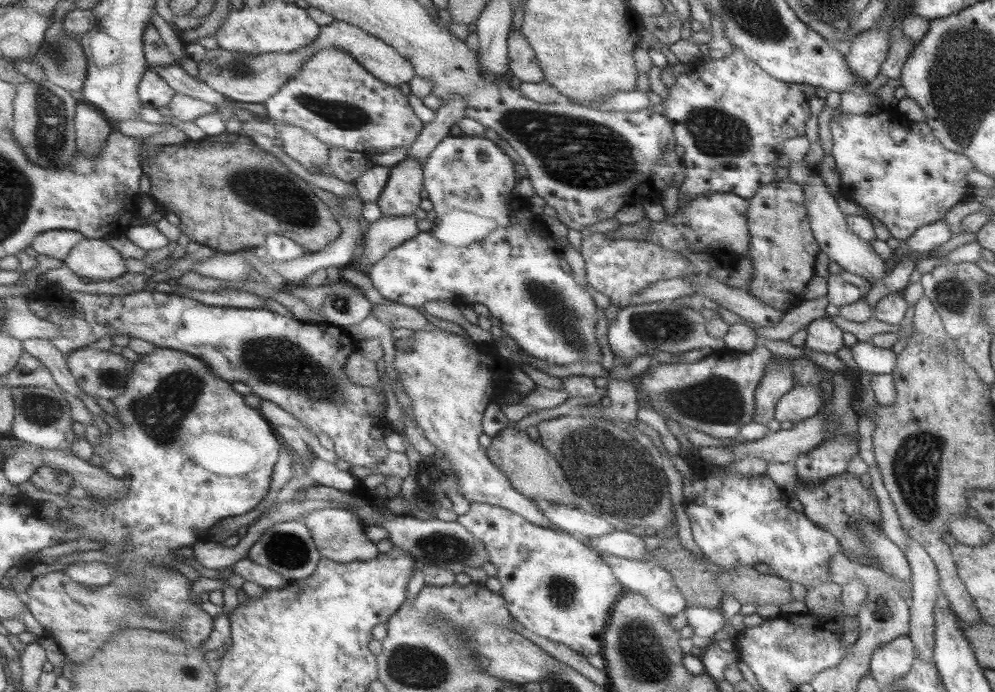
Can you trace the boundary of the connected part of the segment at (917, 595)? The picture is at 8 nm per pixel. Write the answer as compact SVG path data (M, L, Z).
M905 535L905 541L907 547L905 548L904 555L906 556L911 574L909 576L910 582L910 604L909 604L909 632L907 637L911 639L913 643L914 653L917 653L919 659L923 659L925 663L934 663L933 661L933 643L934 643L934 618L933 607L936 598L936 592L938 591L938 574L933 564L933 561L929 558L927 551L923 547L919 546L919 543L915 543L915 540L908 538Z

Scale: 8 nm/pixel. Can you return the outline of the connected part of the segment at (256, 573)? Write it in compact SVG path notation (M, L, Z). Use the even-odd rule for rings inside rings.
M250 557L237 561L233 565L232 572L240 575L244 581L252 581L265 590L285 588L291 581L282 574L255 562Z

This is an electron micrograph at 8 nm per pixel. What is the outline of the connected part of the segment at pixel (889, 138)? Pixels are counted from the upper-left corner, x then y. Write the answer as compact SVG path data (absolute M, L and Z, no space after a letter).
M896 108L869 115L844 114L839 110L829 118L829 130L832 136L831 155L840 176L840 194L852 200L875 216L883 226L886 226L891 237L898 241L907 241L911 233L920 226L942 220L945 213L964 200L969 190L967 171L973 169L973 164L967 156L947 150L931 134L931 129L925 122L911 122Z

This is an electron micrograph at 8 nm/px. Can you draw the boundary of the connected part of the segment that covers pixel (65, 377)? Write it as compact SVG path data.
M27 338L23 340L25 351L37 357L52 372L56 383L67 393L79 397L87 390L80 384L80 380L73 376L67 355L61 352L53 342L43 338Z

